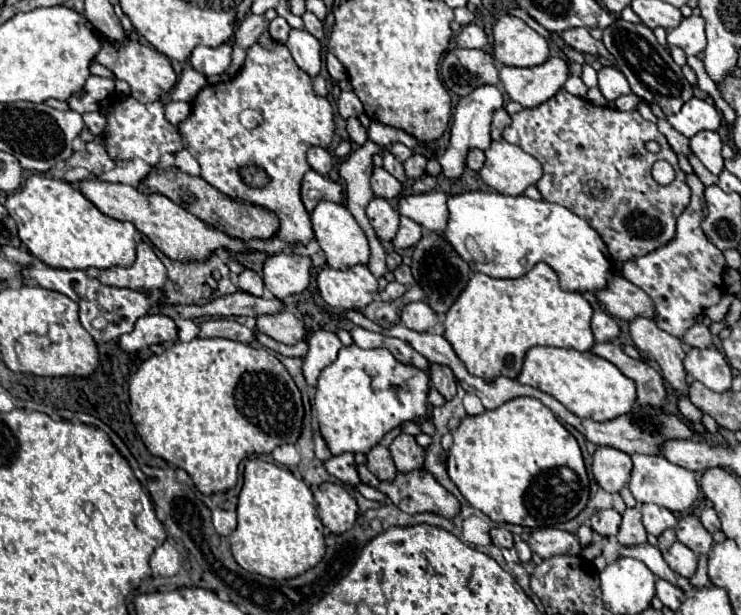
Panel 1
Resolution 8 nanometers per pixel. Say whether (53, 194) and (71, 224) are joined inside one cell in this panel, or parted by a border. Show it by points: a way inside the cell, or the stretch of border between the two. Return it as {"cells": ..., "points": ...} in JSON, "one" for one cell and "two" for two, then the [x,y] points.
{"cells":"one","points":[[56,217]]}

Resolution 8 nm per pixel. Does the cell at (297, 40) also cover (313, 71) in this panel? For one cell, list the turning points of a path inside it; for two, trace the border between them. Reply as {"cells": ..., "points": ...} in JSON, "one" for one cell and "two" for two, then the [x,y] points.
{"cells":"one","points":[[307,55]]}

